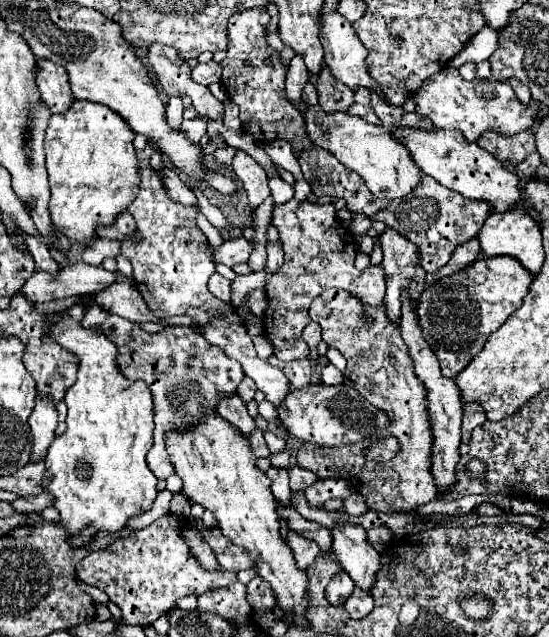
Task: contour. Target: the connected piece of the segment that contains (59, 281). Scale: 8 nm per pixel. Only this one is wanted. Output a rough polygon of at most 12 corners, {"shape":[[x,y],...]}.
{"shape":[[76,262],[58,276],[42,270],[20,294],[46,302],[94,296],[114,280],[102,266]]}

